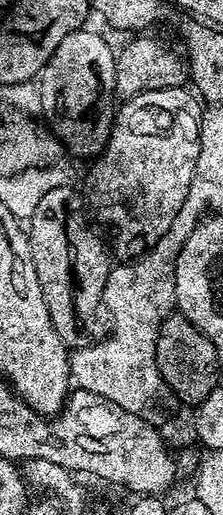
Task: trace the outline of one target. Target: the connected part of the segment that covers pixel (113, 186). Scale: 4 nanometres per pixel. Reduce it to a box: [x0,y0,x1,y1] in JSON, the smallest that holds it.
[88,87,202,263]

